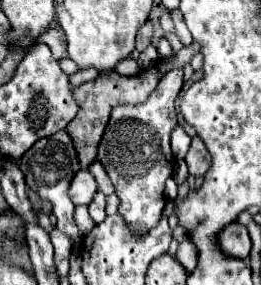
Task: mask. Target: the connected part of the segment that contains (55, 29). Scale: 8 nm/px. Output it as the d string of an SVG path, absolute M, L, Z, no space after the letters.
M49 26L45 32L41 32L35 38L35 44L37 42L45 42L59 62L67 58L67 40L65 40L65 32L59 26Z

